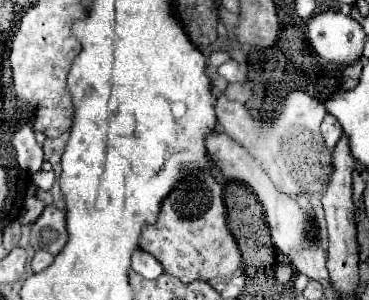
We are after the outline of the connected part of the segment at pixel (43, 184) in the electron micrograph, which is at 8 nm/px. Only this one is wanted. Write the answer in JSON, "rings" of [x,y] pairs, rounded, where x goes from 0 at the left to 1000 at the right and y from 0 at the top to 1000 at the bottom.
{"rings":[[[117,567],[95,573],[84,593],[89,593],[89,613],[106,633],[133,633],[144,620],[144,607],[149,607],[149,580],[144,573],[117,573]]]}

